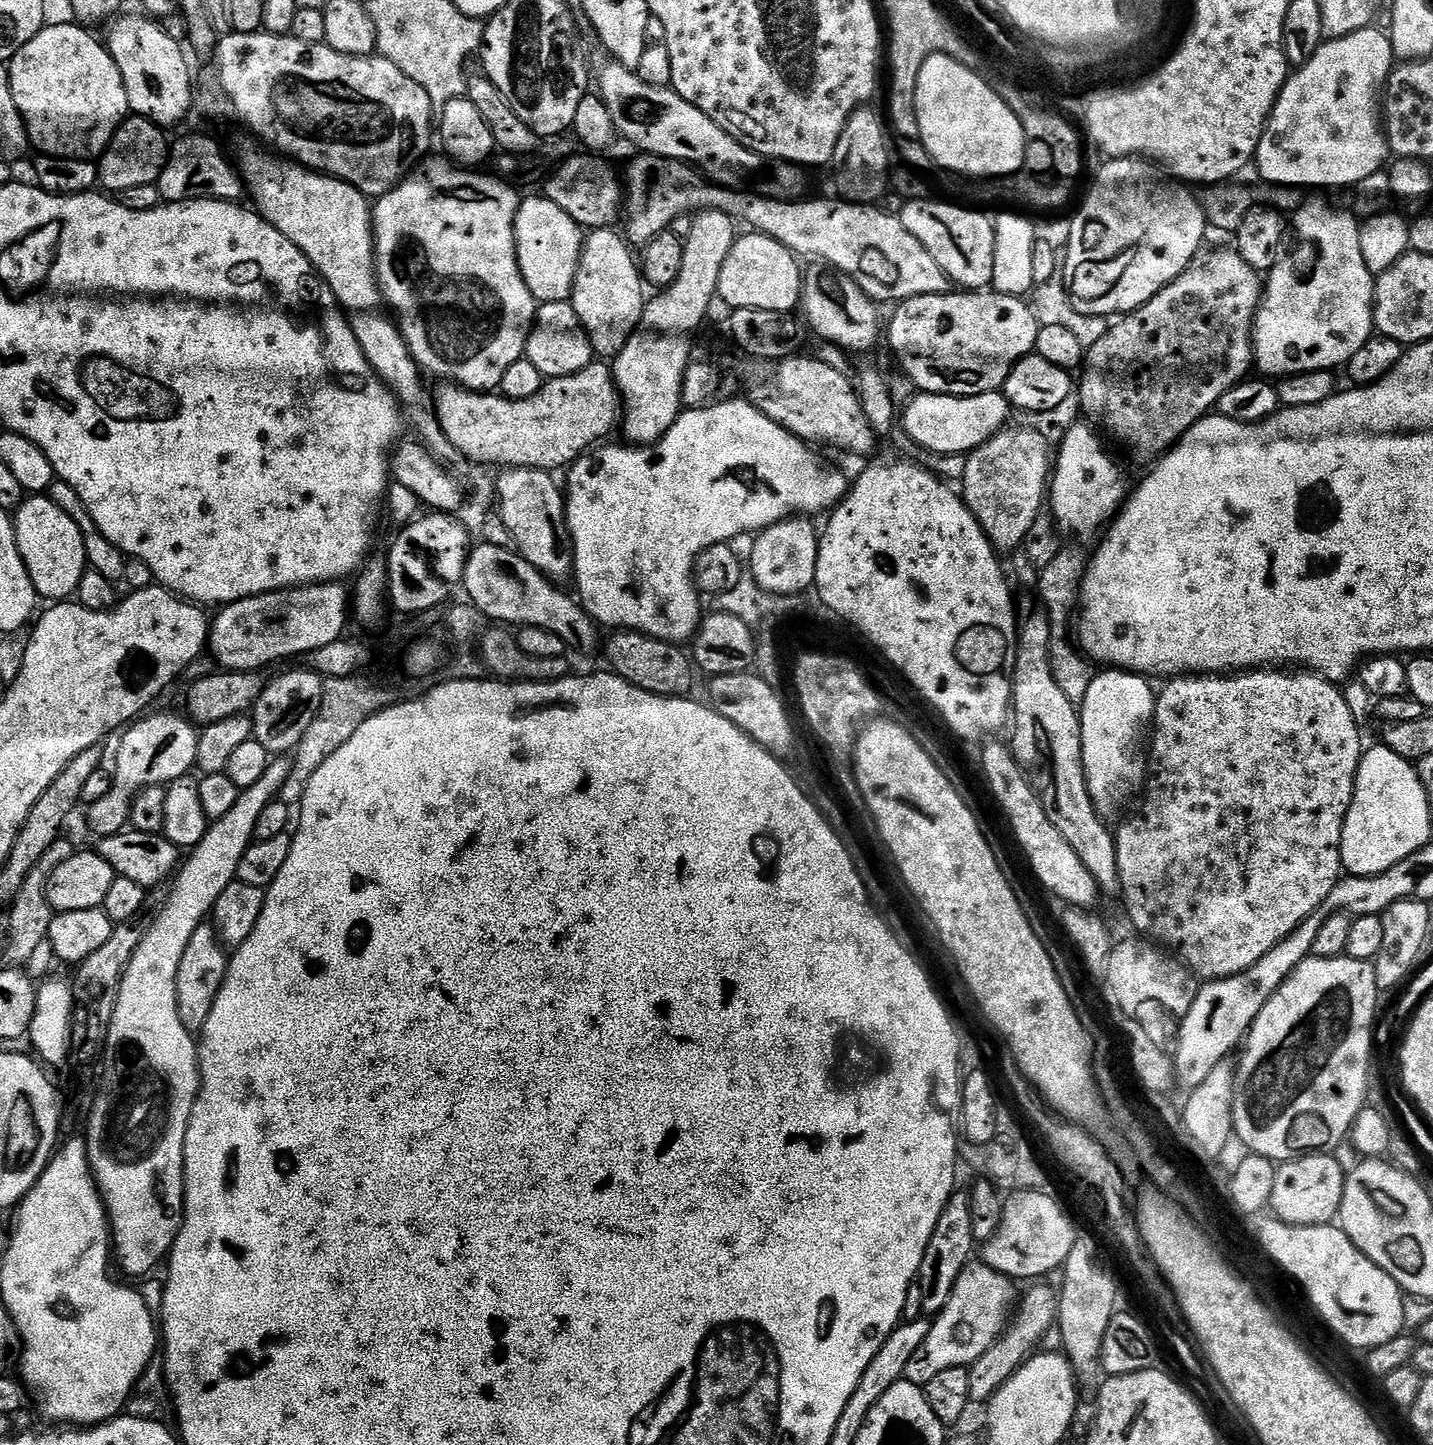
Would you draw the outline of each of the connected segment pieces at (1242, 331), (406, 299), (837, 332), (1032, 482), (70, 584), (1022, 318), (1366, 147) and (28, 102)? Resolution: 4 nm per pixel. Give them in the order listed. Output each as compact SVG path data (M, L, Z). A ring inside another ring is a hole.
M1235 250L1216 252L1213 256L1208 256L1204 261L1202 260L1189 266L1178 279L1171 280L1158 295L1150 298L1150 302L1146 302L1140 308L1135 308L1133 312L1127 313L1123 318L1117 319L1109 327L1108 332L1104 333L1102 338L1099 338L1098 342L1095 342L1092 348L1087 349L1086 352L1086 363L1082 368L1084 377L1078 380L1081 409L1085 413L1089 412L1094 419L1101 420L1122 443L1129 444L1130 447L1137 448L1140 452L1156 452L1155 454L1167 452L1180 437L1185 436L1190 430L1190 426L1197 424L1201 418L1209 415L1219 405L1222 394L1226 394L1226 390L1241 383L1254 368L1252 324L1256 320L1256 310L1260 307L1261 277L1256 270L1243 261L1243 258Z
M432 160L429 164L422 165L417 172L409 171L395 188L384 193L375 201L374 207L371 209L374 273L383 303L389 304L396 311L395 323L404 336L408 353L416 359L421 369L429 377L432 375L444 380L440 382L451 382L453 385L467 388L473 392L488 394L499 389L502 374L506 374L506 370L510 370L510 366L514 366L514 362L518 362L524 356L524 348L528 345L528 334L532 331L533 320L536 319L538 301L530 294L530 290L520 273L516 257L514 222L516 221L516 212L520 208L521 197L516 196L515 190L508 185L511 183L505 182L495 175L483 176L480 173L483 171L461 170L451 163L448 164L443 164L440 160Z
M832 270L812 272L802 280L802 312L808 315L808 324L821 336L821 341L836 345L843 350L850 348L868 348L876 340L876 308L874 301L865 294L853 280L841 276Z
M1005 426L985 444L978 446L967 457L966 472L962 481L964 503L974 514L974 518L988 535L988 541L1002 554L1019 549L1030 533L1036 519L1042 516L1040 507L1045 507L1046 493L1050 488L1050 444L1043 440L1042 434L1033 428Z
M32 494L14 513L16 526L16 541L18 542L18 554L22 554L22 562L30 574L30 582L34 582L37 597L48 599L48 602L64 602L75 597L78 582L82 582L82 574L88 568L86 558L86 546L82 538L82 530L74 526L74 518L66 514L47 495Z
M953 290L947 296L911 296L909 300L903 301L900 308L892 316L888 324L888 344L892 347L894 355L900 359L904 367L903 375L912 381L913 385L921 393L935 392L938 396L973 396L974 394L986 394L1003 389L1010 370L1015 366L1017 360L1023 356L1031 356L1036 351L1036 339L1040 333L1041 326L1037 323L1036 314L1025 301L1019 296L1007 296L995 290Z
M1376 26L1363 28L1337 40L1325 39L1320 49L1289 75L1272 108L1254 157L1255 167L1260 167L1259 175L1264 175L1272 186L1303 190L1351 189L1362 182L1362 178L1370 178L1370 174L1381 171L1386 164L1384 159L1389 159L1390 149L1378 115L1378 101L1385 91L1393 67L1392 41L1385 33L1383 36Z
M49 23L12 56L7 70L14 106L18 106L20 117L24 119L31 147L46 156L87 160L99 157L120 123L128 119L130 109L126 86L114 58L101 41L99 44L86 29L79 28L84 26L76 24Z

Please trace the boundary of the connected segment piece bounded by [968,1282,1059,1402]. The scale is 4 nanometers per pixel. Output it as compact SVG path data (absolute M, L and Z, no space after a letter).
M1036 1282L1020 1300L1016 1313L1011 1313L1006 1327L982 1358L975 1360L968 1368L970 1374L970 1394L972 1400L987 1402L993 1394L1007 1382L1020 1369L1025 1362L1041 1347L1043 1336L1057 1323L1059 1310L1058 1292L1045 1282Z

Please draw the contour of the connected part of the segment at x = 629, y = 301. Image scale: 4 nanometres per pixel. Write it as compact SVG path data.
M611 227L593 228L585 235L570 297L570 303L574 306L582 326L588 332L592 351L600 358L614 358L622 350L622 346L626 346L626 342L632 337L642 318L646 303L646 295L644 296L646 281L638 267L637 257L636 260L632 257L633 249L627 239L619 231L616 231L617 233L612 231Z

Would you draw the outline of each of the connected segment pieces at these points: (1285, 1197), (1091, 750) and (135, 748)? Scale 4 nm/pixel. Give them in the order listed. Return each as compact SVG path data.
M1305 1154L1283 1161L1274 1174L1274 1190L1270 1205L1275 1219L1299 1229L1331 1225L1339 1217L1344 1193L1346 1168L1332 1154Z
M1100 670L1093 675L1083 703L1079 705L1080 729L1082 730L1082 762L1088 783L1088 793L1096 811L1111 818L1146 779L1146 760L1140 757L1140 743L1145 743L1146 733L1156 715L1157 693L1145 677L1127 670Z
M160 712L157 716L152 715L148 714L137 719L119 737L119 739L121 738L120 749L116 752L116 768L114 767L110 794L106 794L106 798L102 798L98 802L87 805L86 808L88 828L93 832L93 837L112 836L116 832L125 831L128 824L128 811L132 805L132 799L138 792L150 784L167 786L173 780L189 775L196 768L200 737L193 721L183 715L181 715L182 717L175 716L172 712Z

